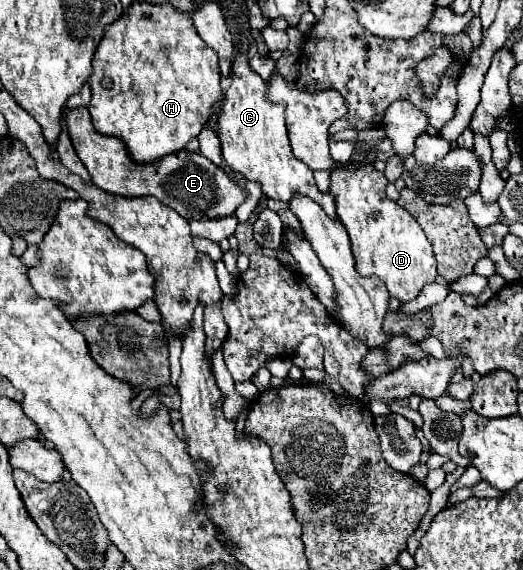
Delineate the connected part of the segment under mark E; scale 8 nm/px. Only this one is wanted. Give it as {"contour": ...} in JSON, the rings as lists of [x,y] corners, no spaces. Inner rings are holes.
{"contour":[[[86,107],[66,109],[64,111],[68,133],[72,139],[72,145],[86,165],[92,181],[96,187],[100,187],[106,193],[122,195],[122,197],[146,197],[152,195],[164,205],[172,207],[176,213],[180,213],[184,219],[218,219],[222,215],[230,215],[230,211],[236,211],[240,203],[246,199],[246,189],[236,185],[222,167],[214,165],[210,159],[198,153],[190,153],[186,149],[166,155],[160,161],[138,165],[130,161],[130,155],[124,147],[124,143],[116,137],[104,137],[96,133],[92,127],[92,119]]]}

